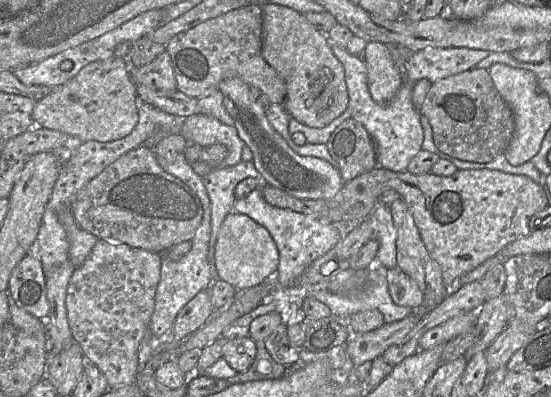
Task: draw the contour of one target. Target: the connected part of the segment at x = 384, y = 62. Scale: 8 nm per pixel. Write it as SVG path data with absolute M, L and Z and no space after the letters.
M367 42L360 56L367 67L368 87L373 100L378 104L391 102L402 86L402 79L389 46Z

